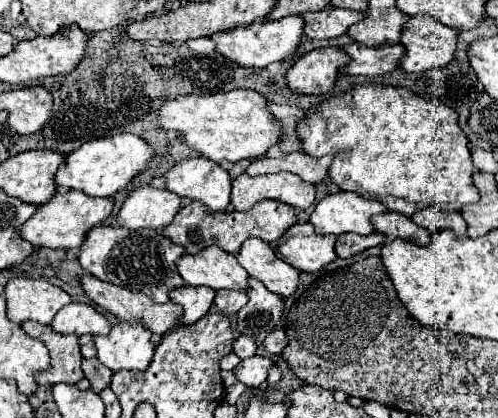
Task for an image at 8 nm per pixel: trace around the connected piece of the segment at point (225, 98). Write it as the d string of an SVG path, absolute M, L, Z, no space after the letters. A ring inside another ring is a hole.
M230 90L218 94L184 94L174 100L164 100L158 112L158 126L162 130L176 130L182 142L200 156L220 162L240 162L244 158L258 158L276 146L280 138L278 122L266 112L266 98L254 90Z

